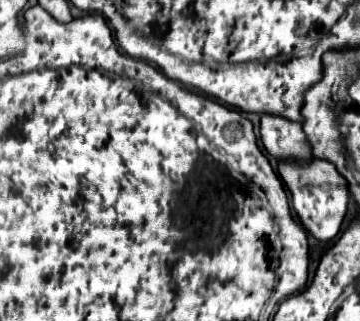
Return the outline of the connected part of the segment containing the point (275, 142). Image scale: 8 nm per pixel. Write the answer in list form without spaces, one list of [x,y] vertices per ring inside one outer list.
[[[261,114],[261,140],[275,158],[295,158],[299,162],[311,158],[311,146],[301,124],[283,120],[283,116]]]

